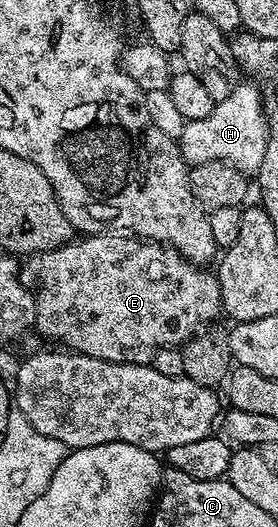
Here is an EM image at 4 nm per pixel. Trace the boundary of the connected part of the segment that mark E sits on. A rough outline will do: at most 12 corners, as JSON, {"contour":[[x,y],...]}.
{"contour":[[160,241],[42,252],[36,328],[148,362],[222,316],[216,272]]}

